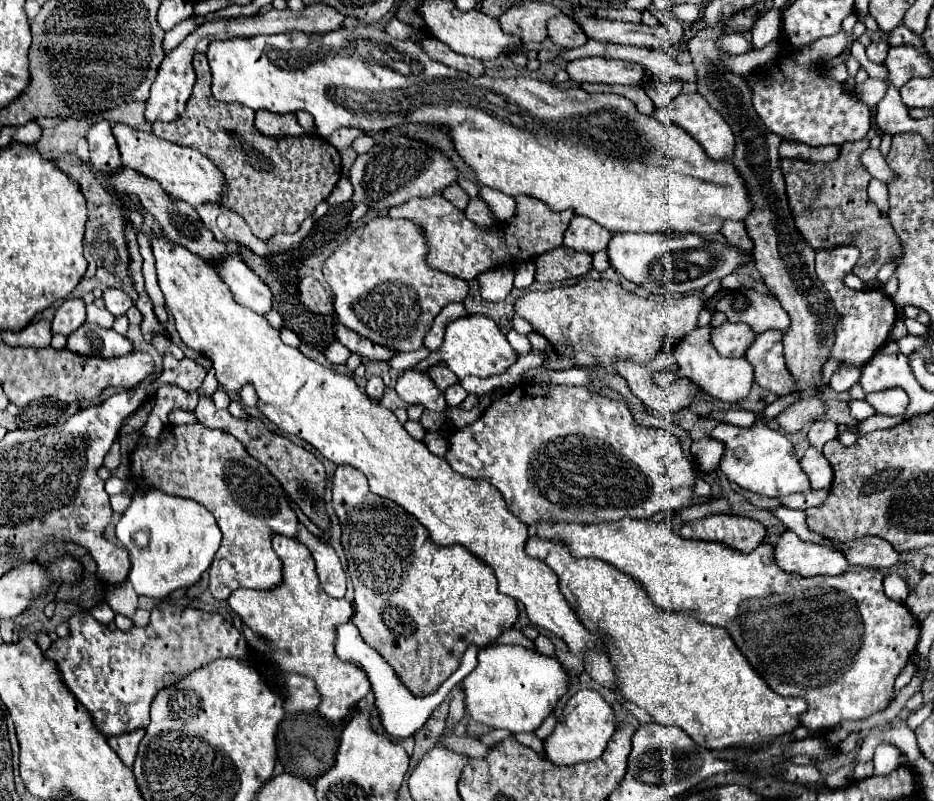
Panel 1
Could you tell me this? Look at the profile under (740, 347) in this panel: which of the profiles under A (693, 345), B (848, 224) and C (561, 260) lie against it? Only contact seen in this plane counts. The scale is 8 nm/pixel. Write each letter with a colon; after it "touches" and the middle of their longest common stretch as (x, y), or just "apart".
A: touches (718, 351)
B: apart
C: apart

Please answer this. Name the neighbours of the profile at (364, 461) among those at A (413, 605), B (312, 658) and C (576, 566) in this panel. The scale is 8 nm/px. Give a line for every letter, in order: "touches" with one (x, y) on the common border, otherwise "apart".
A: touches (428, 531)
B: apart
C: touches (548, 566)

